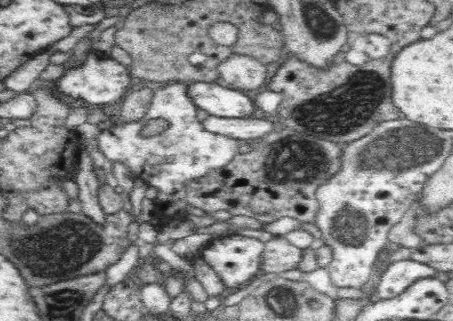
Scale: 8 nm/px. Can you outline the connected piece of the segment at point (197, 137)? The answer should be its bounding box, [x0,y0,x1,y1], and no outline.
[99,81,242,222]

